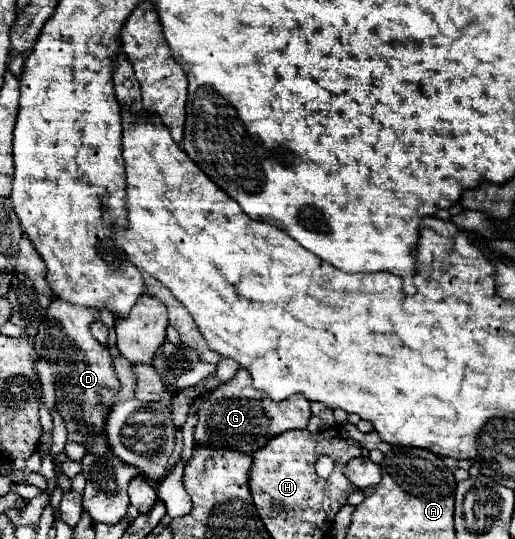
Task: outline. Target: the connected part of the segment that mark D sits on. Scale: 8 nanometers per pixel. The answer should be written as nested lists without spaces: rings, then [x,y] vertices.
[[[52,298],[46,310],[46,320],[38,326],[34,344],[38,356],[46,360],[54,372],[56,406],[66,420],[68,440],[82,444],[86,452],[110,454],[110,450],[106,448],[106,436],[102,436],[102,424],[106,412],[114,404],[114,396],[118,392],[118,378],[114,376],[112,356],[108,348],[98,344],[98,340],[94,340],[90,332],[90,322],[94,322],[96,318],[96,308],[74,306],[66,300]]]

